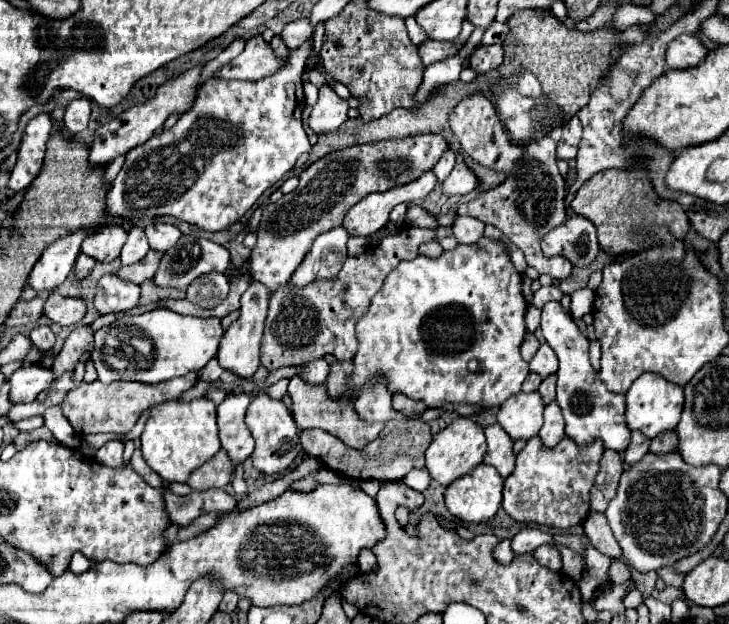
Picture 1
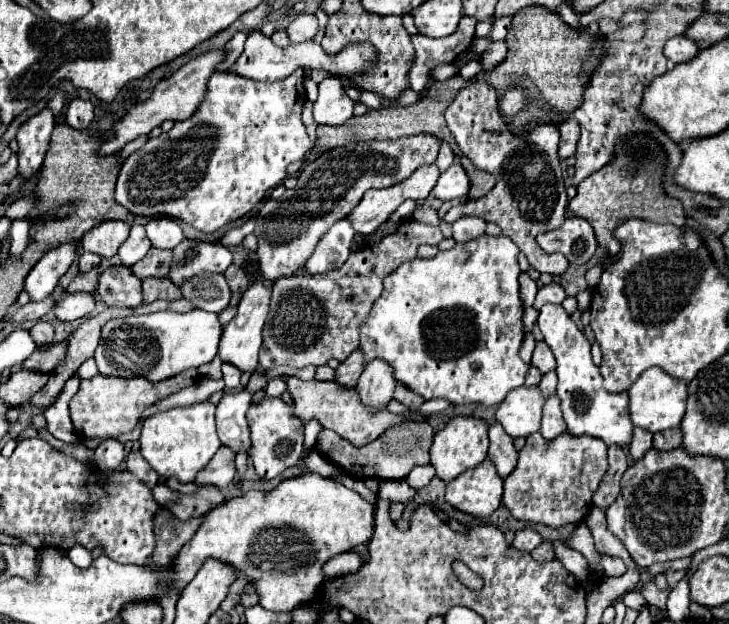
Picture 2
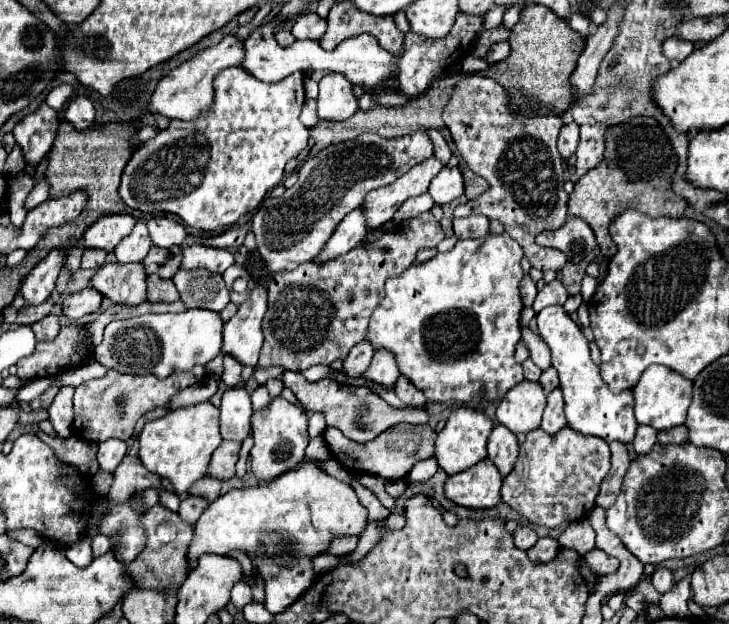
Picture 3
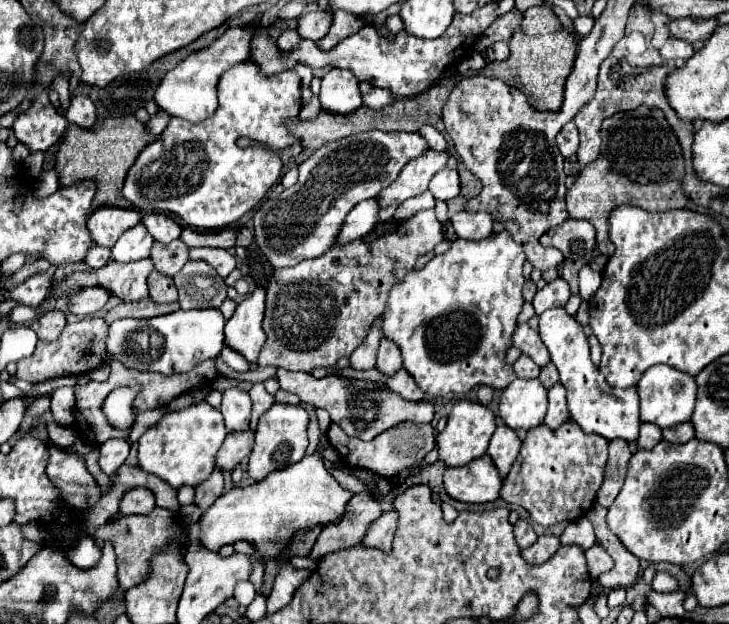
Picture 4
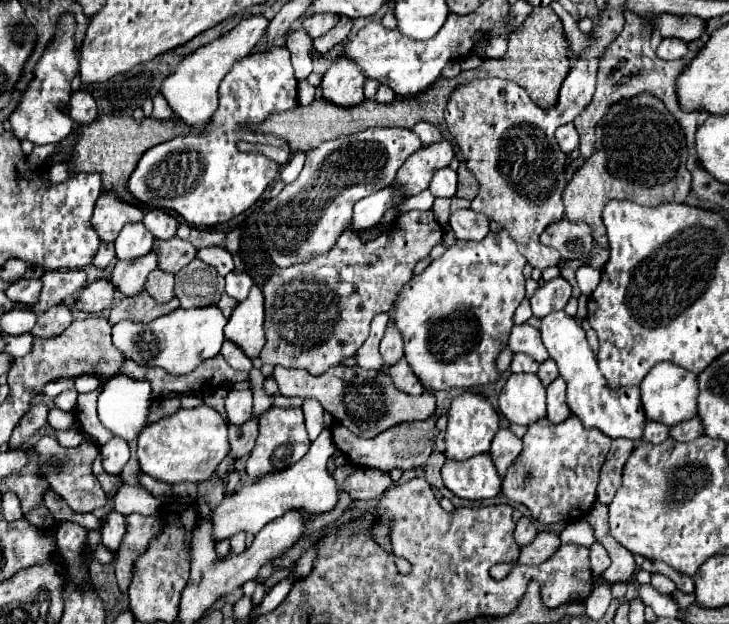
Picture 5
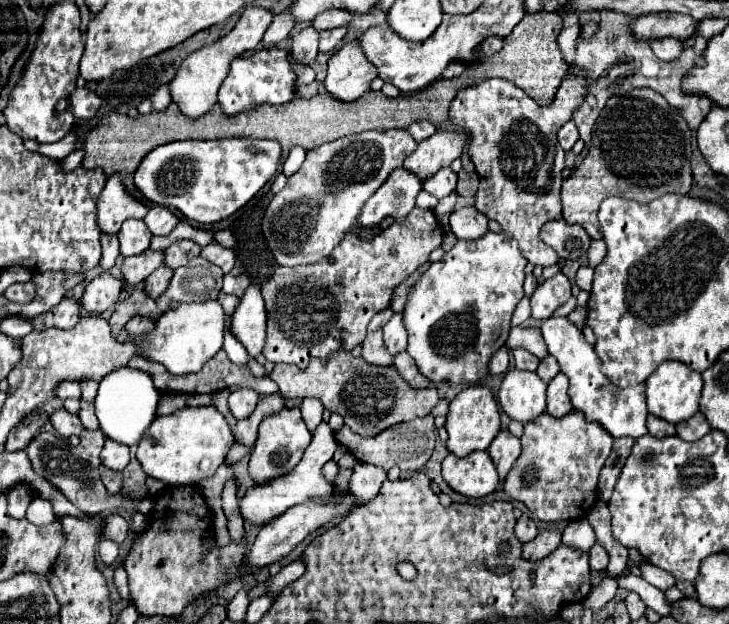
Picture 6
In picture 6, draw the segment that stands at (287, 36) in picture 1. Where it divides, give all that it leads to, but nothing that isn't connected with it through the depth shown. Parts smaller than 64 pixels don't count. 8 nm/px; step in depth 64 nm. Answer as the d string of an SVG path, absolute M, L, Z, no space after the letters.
M328 10L328 12L322 12L320 16L316 16L316 20L312 20L312 28L316 28L318 32L332 30L332 28L338 28L338 26L346 26L350 20L352 20L350 12Z

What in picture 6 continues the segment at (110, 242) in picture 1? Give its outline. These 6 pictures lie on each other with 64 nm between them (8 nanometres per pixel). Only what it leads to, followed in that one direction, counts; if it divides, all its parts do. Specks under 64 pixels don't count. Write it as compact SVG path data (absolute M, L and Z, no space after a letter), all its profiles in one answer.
M118 174L110 176L110 180L106 182L104 190L100 192L96 208L98 208L96 222L98 222L100 232L114 234L114 236L118 234L124 220L128 220L128 218L138 218L140 220L148 212L148 208L144 204L134 200L124 190L122 178Z

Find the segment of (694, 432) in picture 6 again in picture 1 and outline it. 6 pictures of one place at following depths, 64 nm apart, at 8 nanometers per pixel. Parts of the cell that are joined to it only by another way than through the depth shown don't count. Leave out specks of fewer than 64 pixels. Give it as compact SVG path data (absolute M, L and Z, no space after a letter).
M670 430L670 432L664 432L652 440L650 452L652 454L666 454L666 452L676 450L676 446L678 446L678 436L674 430Z

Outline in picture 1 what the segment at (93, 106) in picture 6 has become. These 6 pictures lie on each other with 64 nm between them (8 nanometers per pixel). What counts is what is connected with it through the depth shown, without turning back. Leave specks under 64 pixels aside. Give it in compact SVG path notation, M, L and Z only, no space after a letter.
M78 98L68 104L64 112L64 124L72 136L82 132L88 126L88 120L90 120L90 102L86 98Z

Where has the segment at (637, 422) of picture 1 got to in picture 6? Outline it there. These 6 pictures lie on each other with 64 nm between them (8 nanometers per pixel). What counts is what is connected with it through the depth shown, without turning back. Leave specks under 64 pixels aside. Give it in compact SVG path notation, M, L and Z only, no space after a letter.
M664 362L660 364L652 376L648 376L646 380L646 404L648 404L648 412L652 416L658 416L670 424L678 424L682 420L692 418L700 406L700 392L702 392L702 376L690 368L686 368L680 362Z

